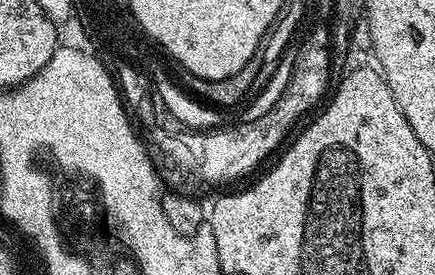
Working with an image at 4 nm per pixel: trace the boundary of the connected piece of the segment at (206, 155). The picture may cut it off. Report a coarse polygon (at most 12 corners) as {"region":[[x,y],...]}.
{"region":[[331,35],[295,54],[275,107],[206,132],[157,127],[162,173],[187,186],[235,182],[324,101]]}

